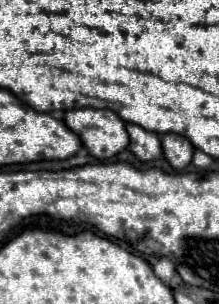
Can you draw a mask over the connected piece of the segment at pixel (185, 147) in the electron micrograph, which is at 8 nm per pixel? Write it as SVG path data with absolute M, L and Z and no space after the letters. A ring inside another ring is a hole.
M166 133L162 135L162 149L168 159L168 163L174 169L184 169L192 161L194 155L194 145L184 137L176 133Z

